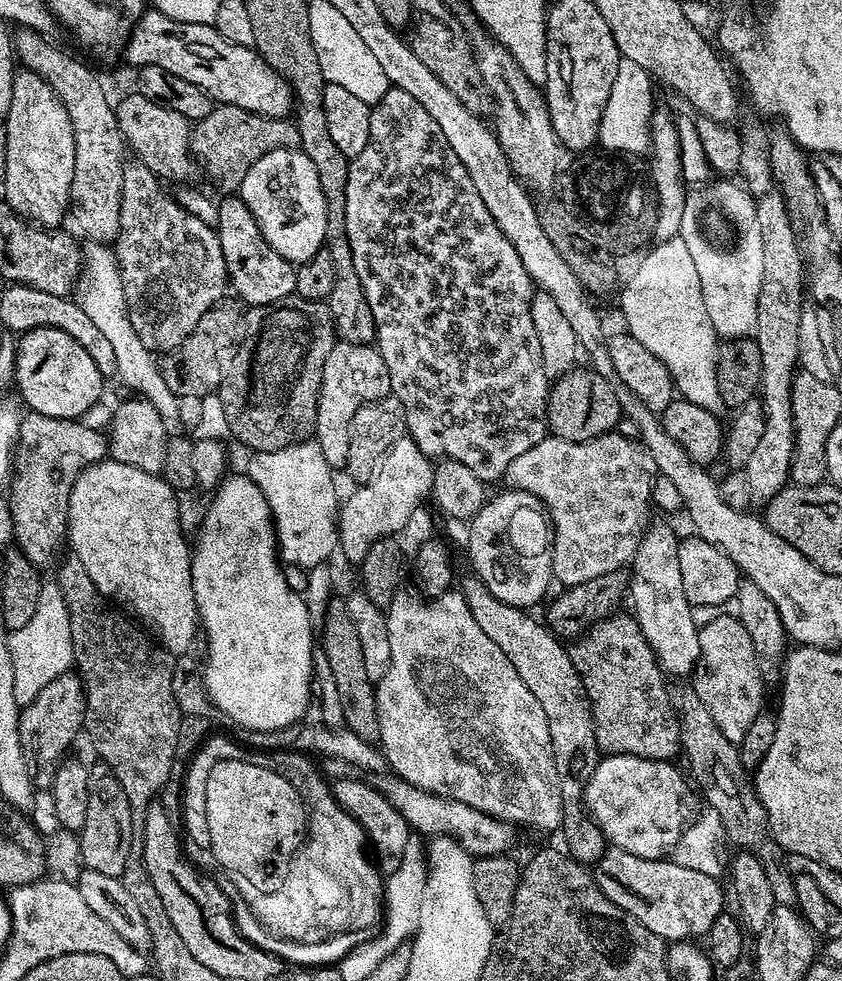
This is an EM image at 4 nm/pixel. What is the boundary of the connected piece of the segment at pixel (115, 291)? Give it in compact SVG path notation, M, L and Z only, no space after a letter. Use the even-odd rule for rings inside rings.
M92 242L83 249L82 267L80 278L74 289L74 299L80 304L87 317L98 326L103 336L111 343L111 349L116 359L116 376L128 388L133 388L133 393L145 400L149 400L158 410L158 414L172 430L180 424L181 401L166 386L166 382L160 373L157 357L146 346L142 346L142 338L134 330L134 326L128 317L126 298L122 290L122 278L120 268L116 264L116 253L111 247L100 242Z

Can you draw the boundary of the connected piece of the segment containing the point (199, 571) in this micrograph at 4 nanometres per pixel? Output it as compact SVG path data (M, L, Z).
M246 474L240 476L225 475L220 481L220 487L211 493L212 501L208 504L208 509L204 512L204 521L200 524L200 529L196 532L196 540L191 545L192 554L192 585L194 586L194 602L196 603L196 614L199 623L202 625L202 636L208 639L208 665L203 665L202 679L204 690L212 702L213 709L217 713L229 716L240 728L248 728L249 733L253 732L273 732L299 725L299 720L308 712L308 703L313 703L314 686L312 690L312 644L314 648L314 623L307 610L305 597L295 592L288 585L288 580L284 577L282 560L278 555L276 525L273 523L271 507L268 505L262 490Z

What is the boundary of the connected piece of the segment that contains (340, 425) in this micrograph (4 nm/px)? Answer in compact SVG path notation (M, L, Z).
M344 340L332 347L330 358L326 358L326 367L322 372L314 441L322 448L323 457L333 470L343 469L348 463L350 422L354 422L354 414L358 414L362 406L390 395L390 370L386 370L386 362L382 362L379 348L371 343L356 345Z

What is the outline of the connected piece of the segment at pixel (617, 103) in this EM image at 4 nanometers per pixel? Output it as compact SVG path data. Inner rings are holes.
M621 57L617 77L606 102L604 117L600 123L598 144L609 152L631 152L644 154L651 147L651 121L656 110L654 106L654 80L650 72L643 70L638 62Z

